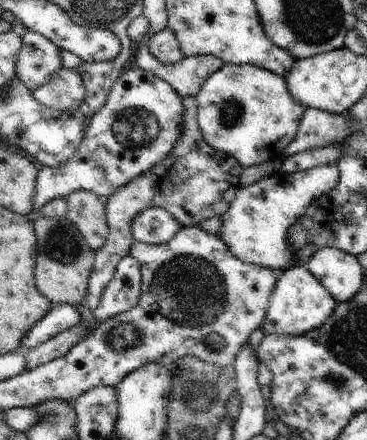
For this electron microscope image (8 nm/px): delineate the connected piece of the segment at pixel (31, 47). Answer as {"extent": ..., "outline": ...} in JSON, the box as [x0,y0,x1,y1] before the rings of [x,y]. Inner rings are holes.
{"extent":[17,30,63,92],"outline":[[[28,30],[21,39],[17,77],[33,92],[63,66],[59,48],[42,34]]]}

